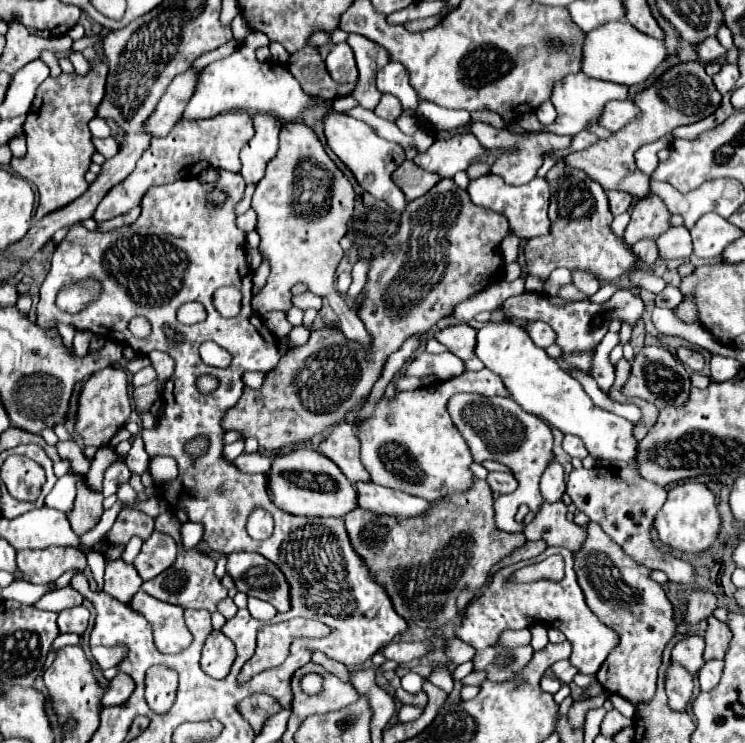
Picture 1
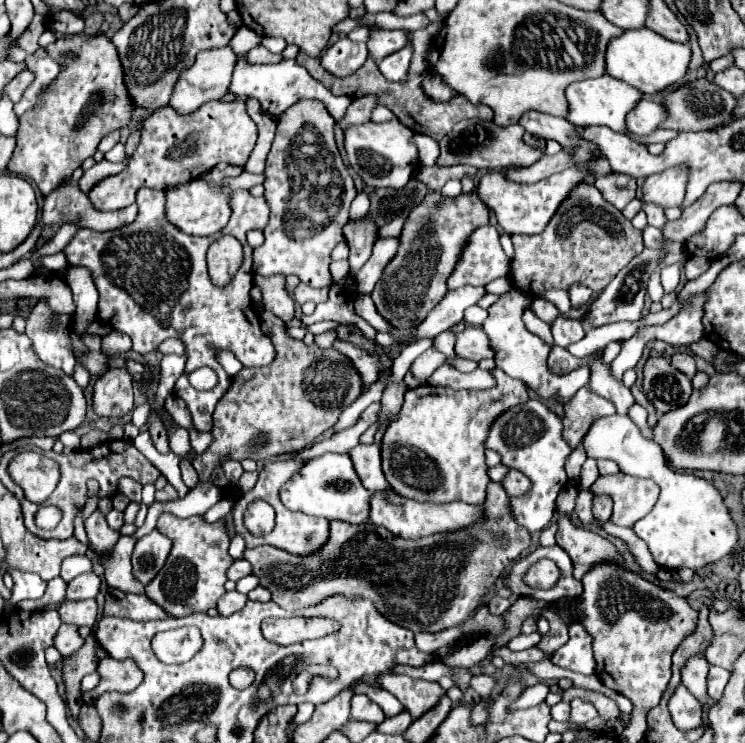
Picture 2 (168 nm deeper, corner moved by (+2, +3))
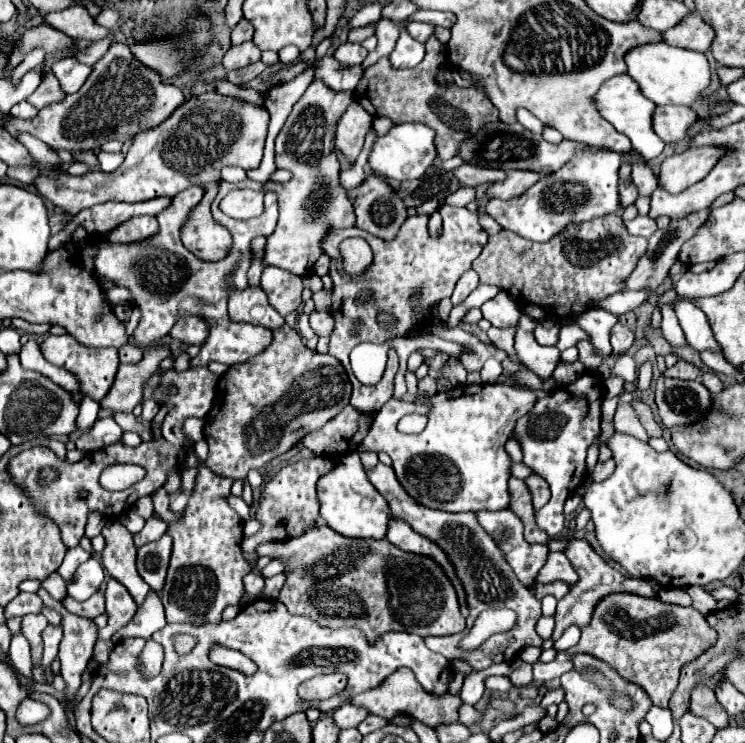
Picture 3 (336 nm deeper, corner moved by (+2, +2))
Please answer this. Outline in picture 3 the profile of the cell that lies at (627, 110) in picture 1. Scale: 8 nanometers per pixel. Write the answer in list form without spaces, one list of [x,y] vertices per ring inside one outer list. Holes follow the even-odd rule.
[[[684,105],[656,107],[652,115],[652,129],[664,143],[684,141],[688,127],[696,121],[696,113]]]

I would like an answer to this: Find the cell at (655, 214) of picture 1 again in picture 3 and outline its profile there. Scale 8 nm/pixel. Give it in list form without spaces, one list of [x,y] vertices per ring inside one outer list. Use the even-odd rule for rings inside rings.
[[[692,147],[684,153],[668,157],[660,167],[660,187],[672,195],[682,193],[710,173],[720,153],[724,151],[716,147]]]

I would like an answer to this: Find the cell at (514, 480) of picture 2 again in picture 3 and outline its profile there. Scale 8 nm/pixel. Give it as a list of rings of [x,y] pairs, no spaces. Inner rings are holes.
[[[538,475],[526,477],[524,483],[528,485],[528,491],[530,491],[530,495],[532,495],[532,505],[534,505],[534,509],[544,507],[544,505],[548,503],[548,483],[546,483],[542,477],[538,477]]]

